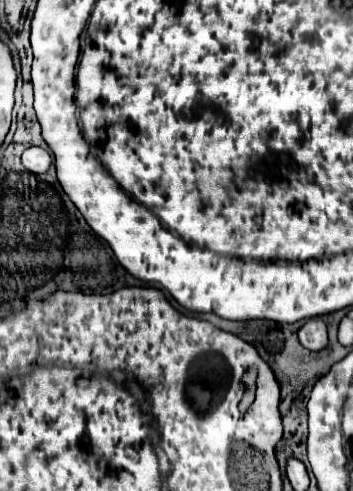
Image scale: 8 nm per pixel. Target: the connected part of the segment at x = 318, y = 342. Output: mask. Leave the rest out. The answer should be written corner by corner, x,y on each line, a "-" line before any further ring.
312,318
298,330
298,338
300,338
300,344
308,350
322,350
328,346
326,324
318,318

